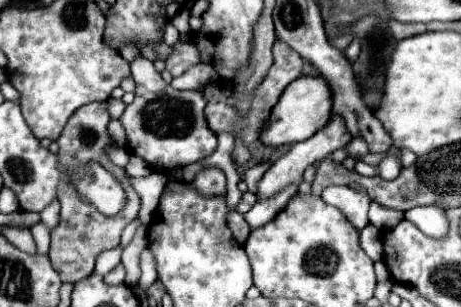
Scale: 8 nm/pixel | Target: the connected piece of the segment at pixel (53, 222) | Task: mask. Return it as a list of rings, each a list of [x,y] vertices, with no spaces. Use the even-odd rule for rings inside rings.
[[[53,201],[41,211],[41,223],[45,223],[47,229],[55,229],[59,225],[59,201]]]

